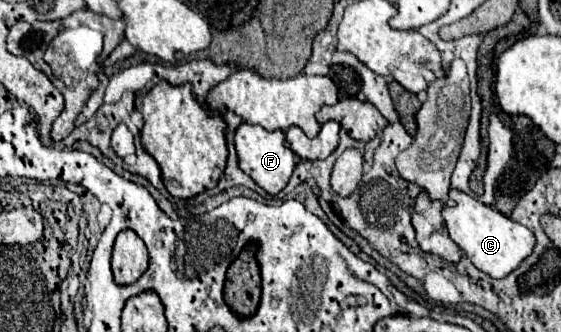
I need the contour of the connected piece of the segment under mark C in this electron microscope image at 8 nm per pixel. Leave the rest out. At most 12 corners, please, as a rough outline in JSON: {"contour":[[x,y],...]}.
{"contour":[[459,190],[449,236],[481,272],[505,278],[535,234]]}

